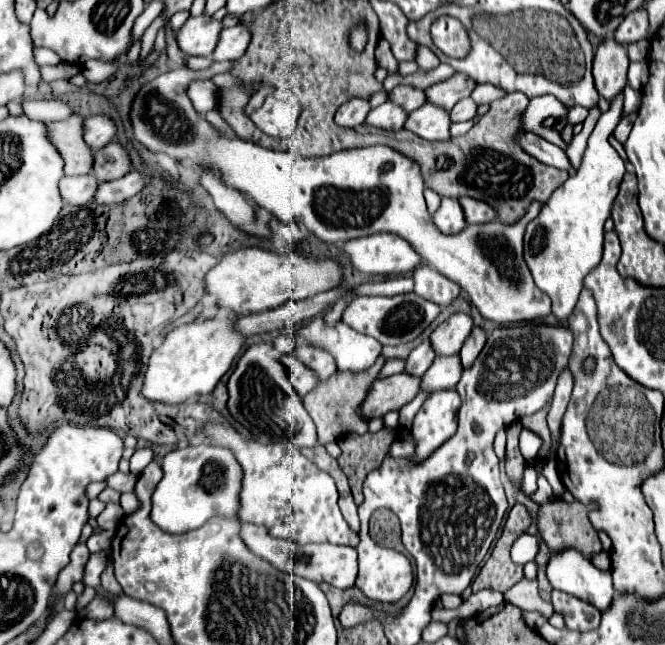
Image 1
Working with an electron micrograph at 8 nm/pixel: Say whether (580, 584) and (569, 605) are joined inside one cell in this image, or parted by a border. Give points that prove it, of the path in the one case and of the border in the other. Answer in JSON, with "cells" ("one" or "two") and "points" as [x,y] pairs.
{"cells":"two","points":[[554,589],[562,590],[564,593],[583,599],[602,613]]}

